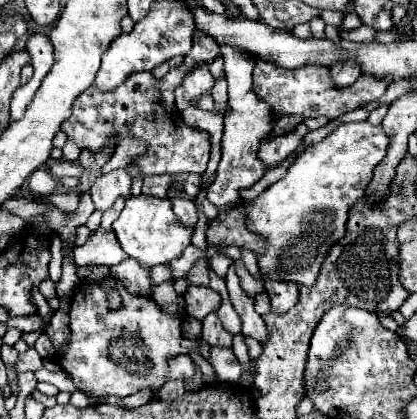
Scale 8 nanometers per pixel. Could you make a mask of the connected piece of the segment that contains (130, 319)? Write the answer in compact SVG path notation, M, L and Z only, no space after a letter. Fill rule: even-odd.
M109 280L103 286L83 282L77 286L73 302L71 302L71 338L69 338L69 346L67 346L65 354L61 354L61 368L73 378L77 388L81 388L83 392L93 394L93 396L125 398L143 388L157 392L159 386L165 382L167 360L173 356L185 354L191 346L197 346L195 340L183 338L181 324L183 324L181 318L167 314L151 298L129 294L119 280ZM111 286L117 286L121 290L123 304L125 304L121 310L115 310L115 312L107 308L107 298L105 298L105 294Z

